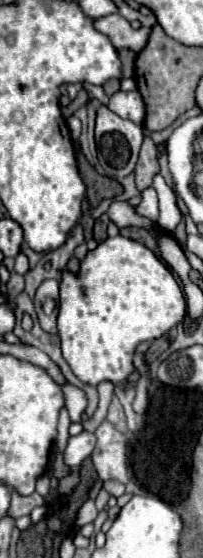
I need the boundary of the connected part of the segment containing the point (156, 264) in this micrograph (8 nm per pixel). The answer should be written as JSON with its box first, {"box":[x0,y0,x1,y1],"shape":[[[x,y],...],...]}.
{"box":[57,236,187,388],"shape":[[[125,236],[107,238],[95,250],[89,250],[81,260],[77,274],[63,270],[59,296],[57,330],[61,338],[63,358],[71,366],[73,374],[89,386],[111,382],[117,388],[129,388],[129,376],[135,372],[133,356],[137,346],[145,340],[161,338],[187,316],[187,300],[171,270],[159,258],[155,258],[155,254],[147,246]]]}

